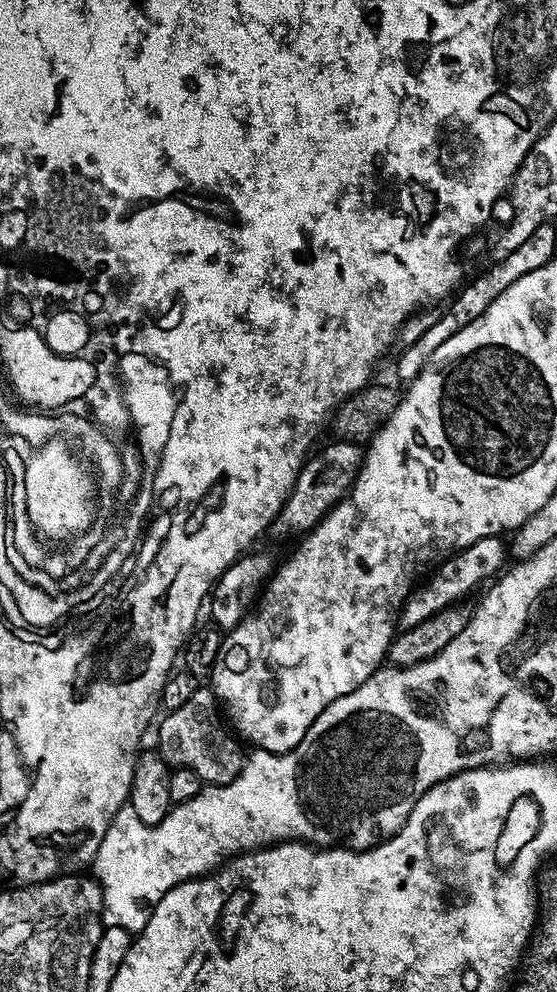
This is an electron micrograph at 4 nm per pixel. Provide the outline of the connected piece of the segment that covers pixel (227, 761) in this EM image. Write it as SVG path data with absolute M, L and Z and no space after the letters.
M201 686L194 690L194 694L182 706L169 711L164 717L156 732L156 740L160 743L159 755L164 757L168 765L194 770L194 774L198 774L198 778L202 778L208 786L229 784L238 778L246 759L245 745L230 727L211 687Z

